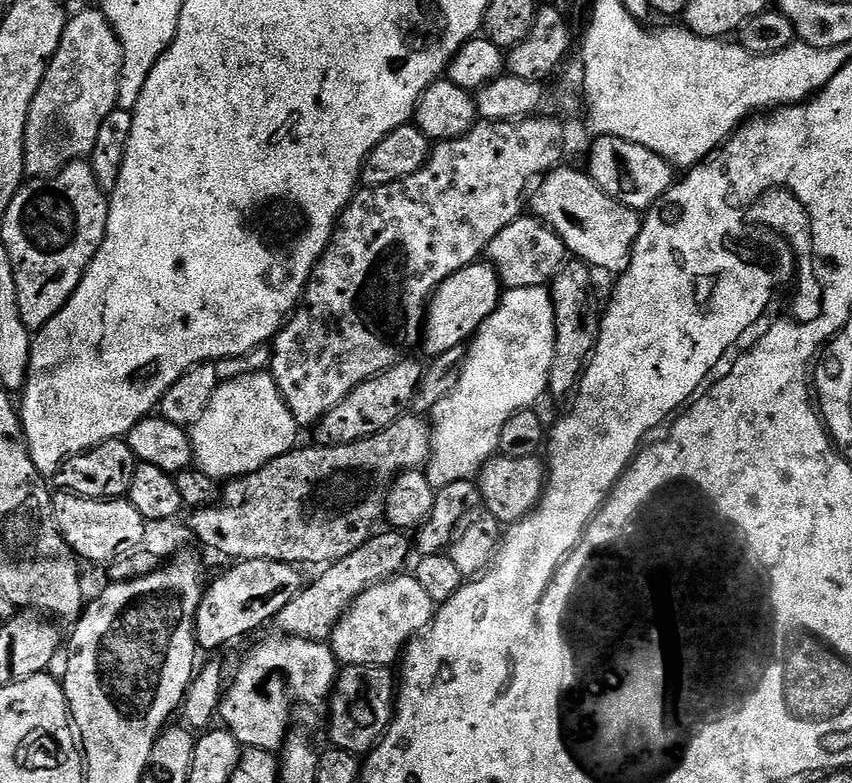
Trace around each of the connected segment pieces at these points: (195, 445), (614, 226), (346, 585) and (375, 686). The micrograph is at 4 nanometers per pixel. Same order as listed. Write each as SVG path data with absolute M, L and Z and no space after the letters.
M271 371L248 373L225 380L216 387L214 398L210 398L210 406L202 418L190 425L190 456L202 474L210 474L210 478L217 482L227 482L238 476L248 476L274 458L293 451L297 447L296 431L298 425L294 414L286 406Z
M564 167L553 168L535 185L530 200L531 211L559 234L575 259L584 261L593 270L601 268L602 271L613 274L624 272L640 233L641 213L610 198L610 194L603 192L592 181L587 171L580 169L579 172L576 168Z
M377 531L354 554L346 554L338 562L327 565L324 572L312 585L301 587L296 599L290 601L274 621L275 627L286 636L301 636L307 640L327 641L331 637L334 626L342 618L342 614L370 586L389 580L391 576L399 576L405 571L404 563L408 560L408 540L403 531Z
M353 664L341 667L336 684L332 687L332 695L326 701L331 747L352 752L358 758L371 752L392 720L397 691L391 667L378 664L368 668L359 668Z

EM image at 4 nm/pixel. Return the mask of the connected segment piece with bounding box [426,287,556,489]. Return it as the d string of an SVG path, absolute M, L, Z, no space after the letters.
M509 288L501 295L500 305L490 314L466 348L462 378L446 398L442 398L430 413L432 452L428 456L426 475L435 489L459 480L472 480L484 463L497 455L502 426L514 414L536 406L540 395L548 392L548 375L554 362L556 323L552 293L543 288Z

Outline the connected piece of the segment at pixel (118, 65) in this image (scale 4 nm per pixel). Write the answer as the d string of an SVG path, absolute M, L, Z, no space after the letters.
M99 7L88 8L77 16L69 15L58 50L48 62L42 86L38 86L34 102L30 102L30 118L26 118L26 173L29 177L51 178L75 160L91 157L98 130L102 127L102 118L118 107L116 99L123 65L120 39Z

